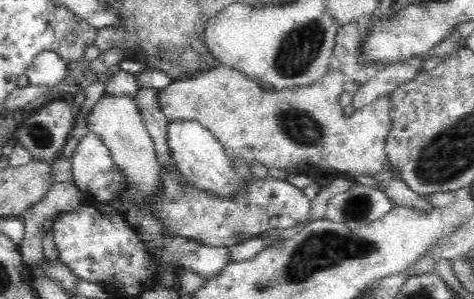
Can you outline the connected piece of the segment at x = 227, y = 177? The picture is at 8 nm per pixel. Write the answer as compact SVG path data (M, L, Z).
M168 120L166 144L170 145L170 153L177 164L176 167L187 182L204 192L223 196L226 200L234 196L240 186L240 177L236 175L231 158L212 131L195 120Z

